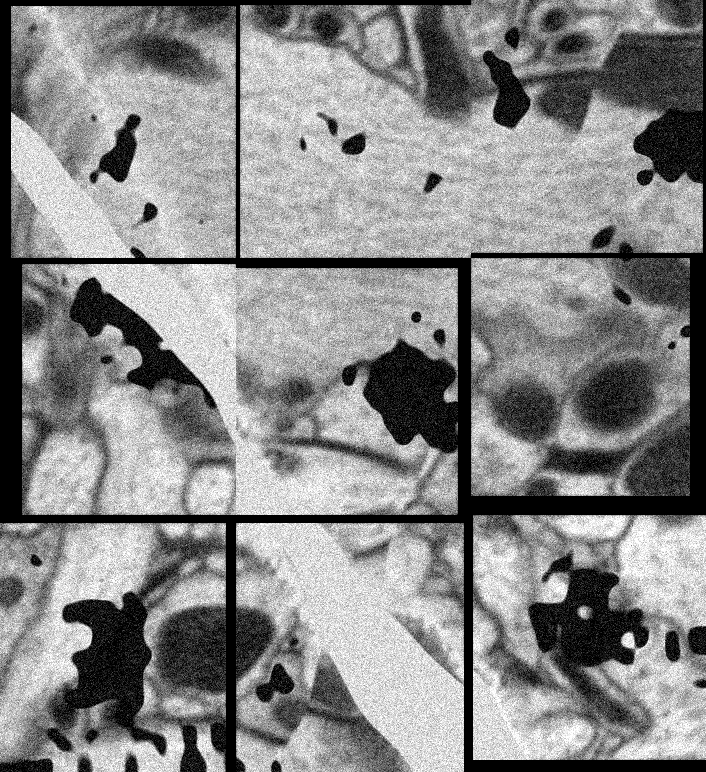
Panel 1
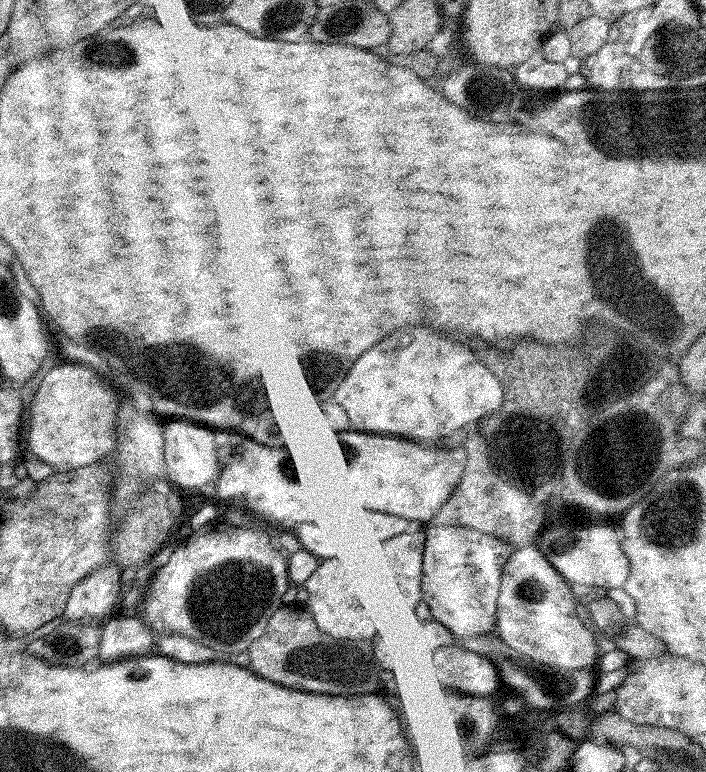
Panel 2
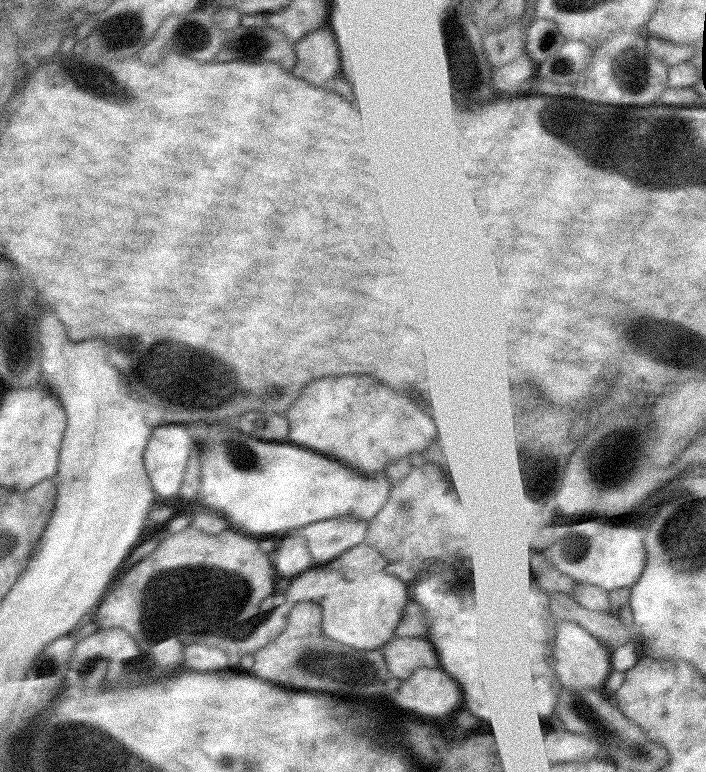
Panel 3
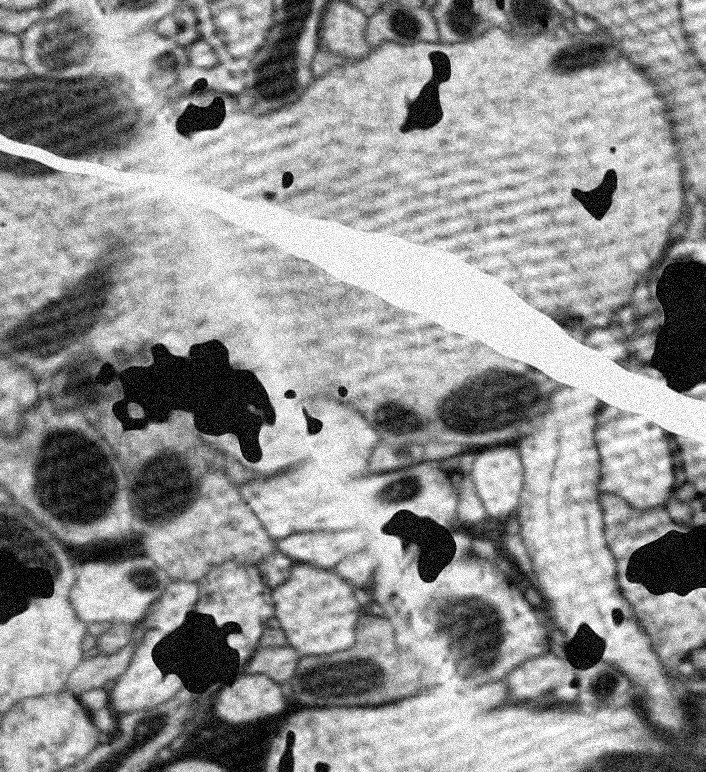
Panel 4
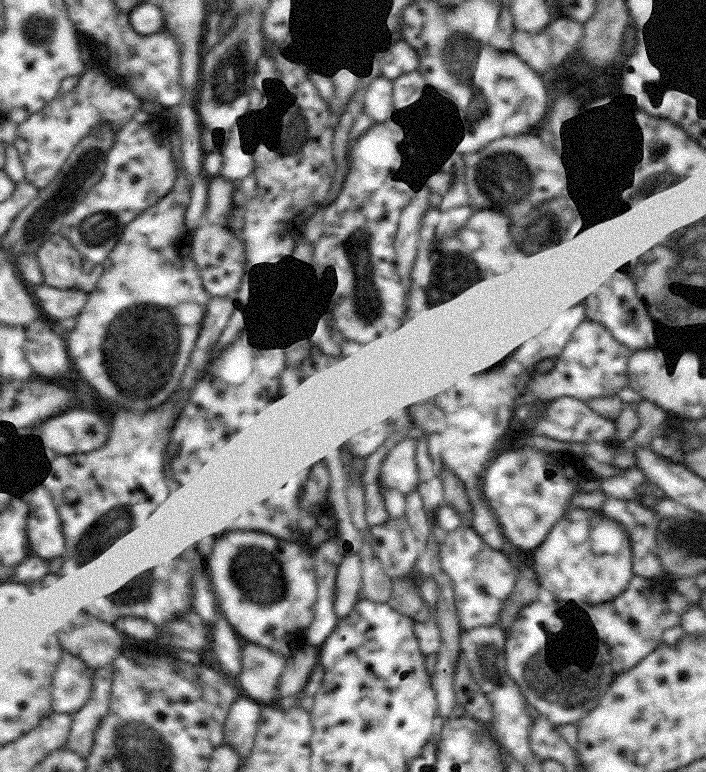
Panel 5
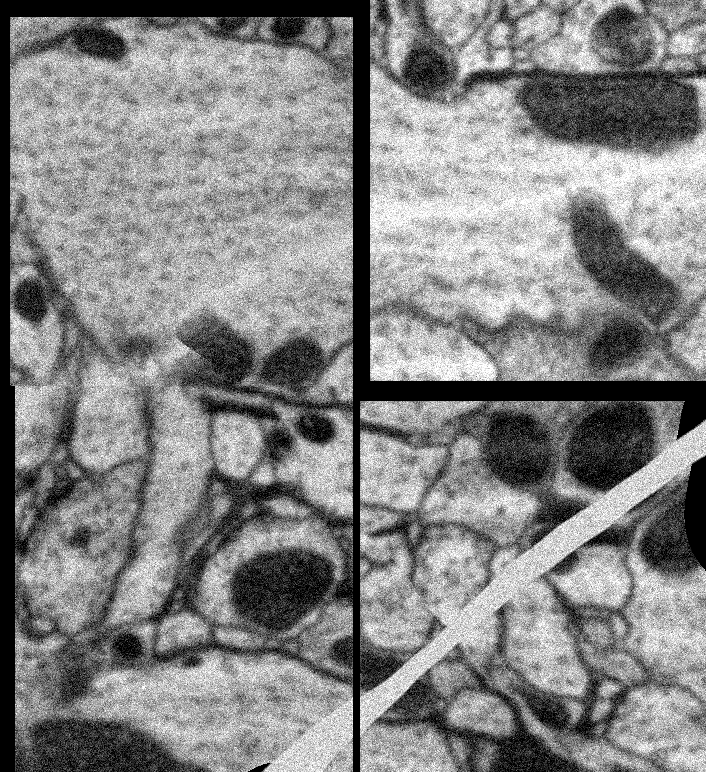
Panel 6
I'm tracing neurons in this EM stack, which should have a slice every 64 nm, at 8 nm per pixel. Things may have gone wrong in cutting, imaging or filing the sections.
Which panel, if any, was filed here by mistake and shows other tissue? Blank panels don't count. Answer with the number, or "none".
5

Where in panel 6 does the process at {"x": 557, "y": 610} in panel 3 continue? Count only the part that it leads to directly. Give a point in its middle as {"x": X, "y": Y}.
{"x": 625, "y": 668}

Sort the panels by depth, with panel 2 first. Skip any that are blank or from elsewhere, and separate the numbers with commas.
2, 6, 4, 1, 3

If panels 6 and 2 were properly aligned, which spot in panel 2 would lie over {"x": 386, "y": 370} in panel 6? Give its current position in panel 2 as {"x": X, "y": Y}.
{"x": 397, "y": 401}

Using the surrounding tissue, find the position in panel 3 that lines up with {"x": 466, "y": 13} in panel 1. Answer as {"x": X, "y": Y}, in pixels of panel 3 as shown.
{"x": 481, "y": 9}

